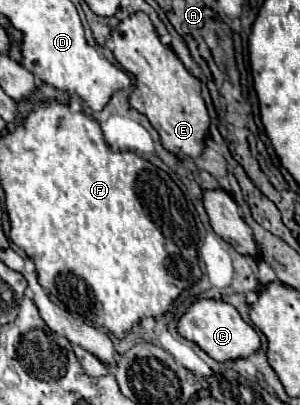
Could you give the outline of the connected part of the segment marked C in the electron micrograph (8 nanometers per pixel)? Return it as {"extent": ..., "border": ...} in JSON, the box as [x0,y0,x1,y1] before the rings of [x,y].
{"extent":[179,299,261,361],"border":[[[203,299],[203,301],[195,301],[187,313],[181,317],[179,321],[179,333],[197,343],[207,355],[211,355],[215,361],[235,361],[241,357],[249,357],[251,353],[255,353],[261,347],[261,337],[259,333],[241,319],[239,311],[225,303],[225,301],[215,301],[215,299]]]}

